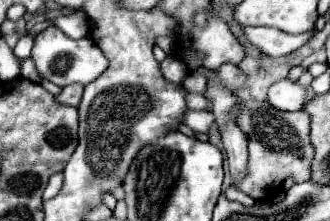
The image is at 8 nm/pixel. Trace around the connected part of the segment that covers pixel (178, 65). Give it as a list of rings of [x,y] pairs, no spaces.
[[[166,57],[160,63],[160,69],[162,69],[162,75],[172,83],[182,83],[184,73],[186,73],[186,65],[176,57]]]

